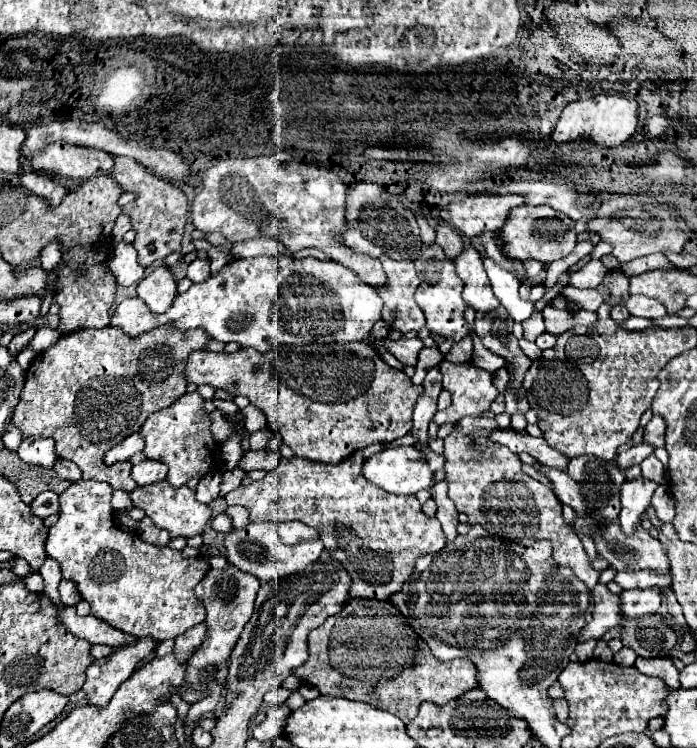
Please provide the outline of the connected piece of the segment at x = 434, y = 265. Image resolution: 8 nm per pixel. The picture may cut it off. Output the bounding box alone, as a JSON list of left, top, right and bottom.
[414,244,473,342]

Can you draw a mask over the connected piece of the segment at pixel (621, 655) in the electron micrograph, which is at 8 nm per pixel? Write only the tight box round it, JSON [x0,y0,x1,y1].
[614,648,636,666]

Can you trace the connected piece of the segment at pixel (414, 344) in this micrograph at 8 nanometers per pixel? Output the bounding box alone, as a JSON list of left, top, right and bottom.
[372,338,422,366]

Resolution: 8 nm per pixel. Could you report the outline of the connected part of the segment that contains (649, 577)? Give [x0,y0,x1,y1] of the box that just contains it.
[614,570,672,590]

